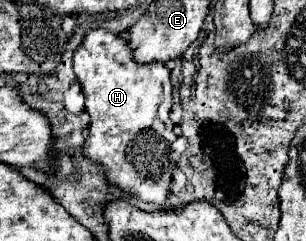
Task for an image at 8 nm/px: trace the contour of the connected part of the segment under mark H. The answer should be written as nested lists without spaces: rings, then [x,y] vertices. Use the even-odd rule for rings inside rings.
[[[98,28],[90,30],[80,48],[74,52],[74,72],[86,98],[86,112],[90,114],[90,134],[84,142],[84,158],[104,168],[110,186],[132,192],[136,198],[142,198],[146,202],[166,206],[170,194],[168,184],[172,182],[172,172],[178,168],[170,158],[172,142],[178,136],[174,134],[174,124],[170,120],[172,84],[168,68],[164,64],[136,64],[124,38]]]

